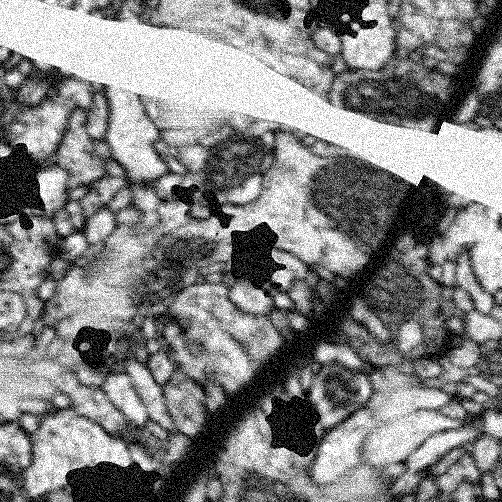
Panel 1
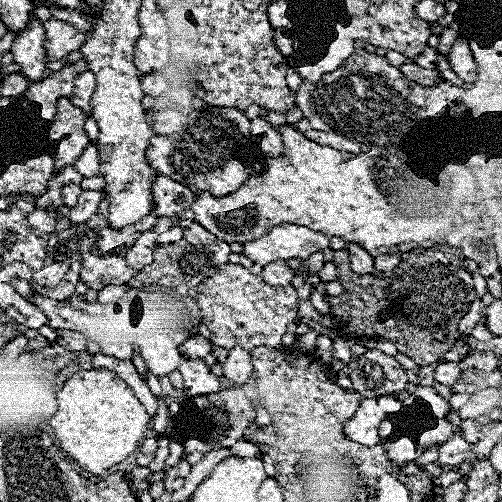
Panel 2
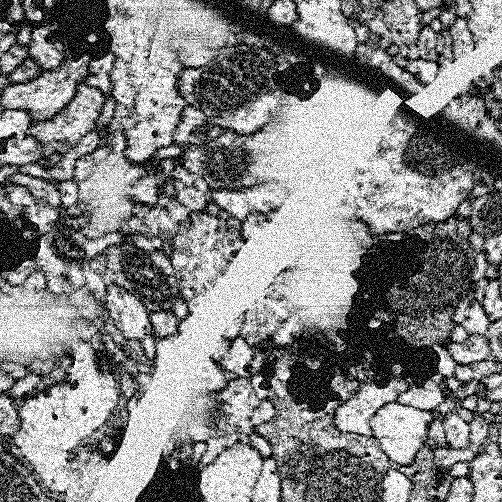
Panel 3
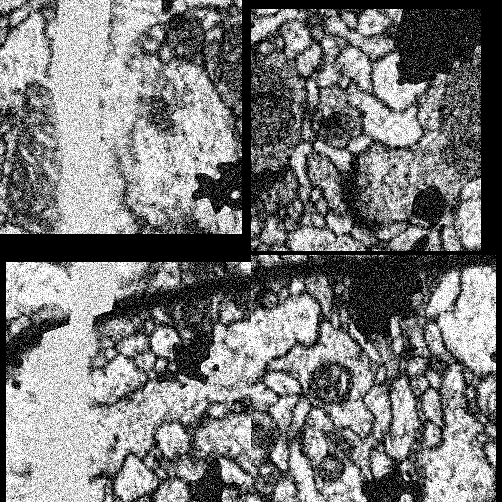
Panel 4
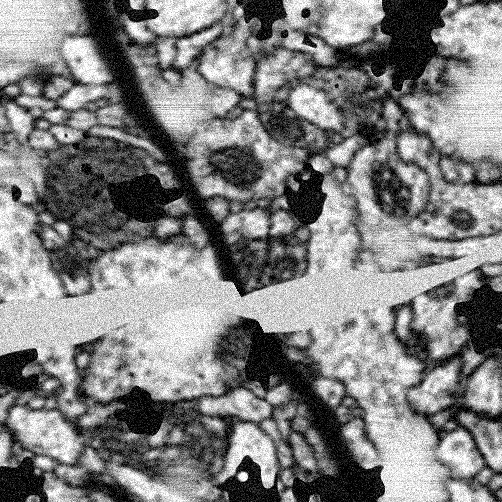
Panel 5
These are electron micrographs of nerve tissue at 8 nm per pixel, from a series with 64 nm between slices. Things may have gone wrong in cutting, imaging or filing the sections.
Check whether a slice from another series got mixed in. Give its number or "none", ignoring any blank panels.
none

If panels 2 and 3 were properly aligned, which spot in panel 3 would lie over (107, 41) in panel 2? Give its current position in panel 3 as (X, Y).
(129, 15)

